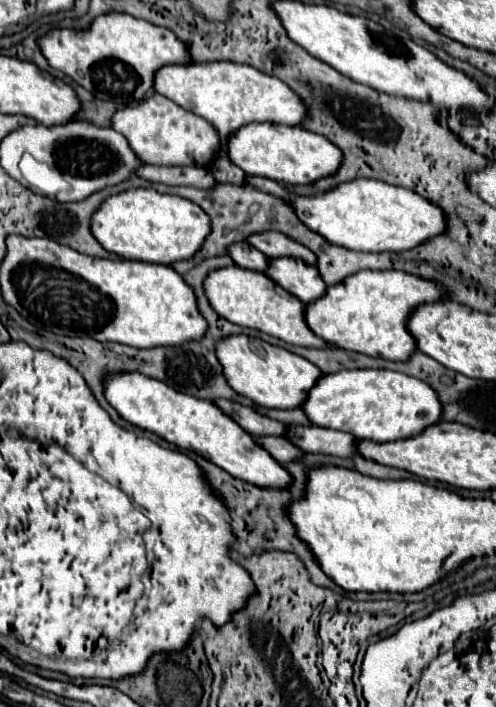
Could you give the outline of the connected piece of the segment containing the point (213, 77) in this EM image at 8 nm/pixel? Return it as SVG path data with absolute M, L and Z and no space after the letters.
M197 62L197 64L169 64L157 70L153 88L157 94L173 100L181 108L205 118L219 132L221 152L214 162L212 173L218 183L239 184L245 173L235 166L225 152L225 142L231 132L249 122L275 122L285 126L299 126L307 114L307 108L297 94L275 76L267 76L247 64L233 62Z

